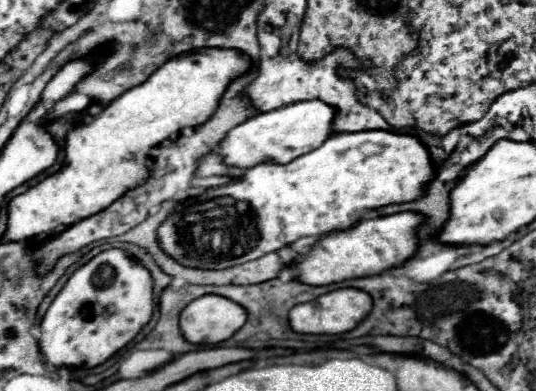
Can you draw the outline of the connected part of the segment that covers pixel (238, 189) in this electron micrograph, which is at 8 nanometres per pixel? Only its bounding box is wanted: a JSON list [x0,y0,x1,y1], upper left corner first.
[159,130,437,270]

